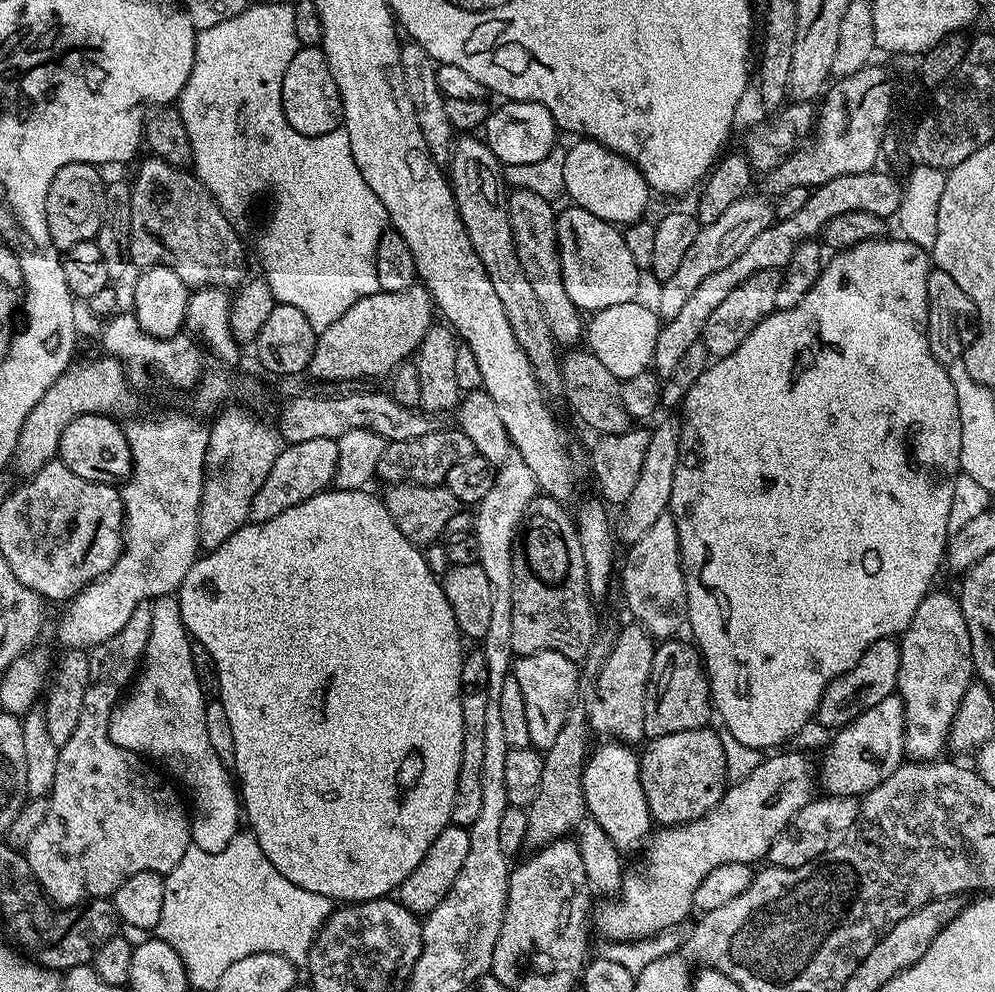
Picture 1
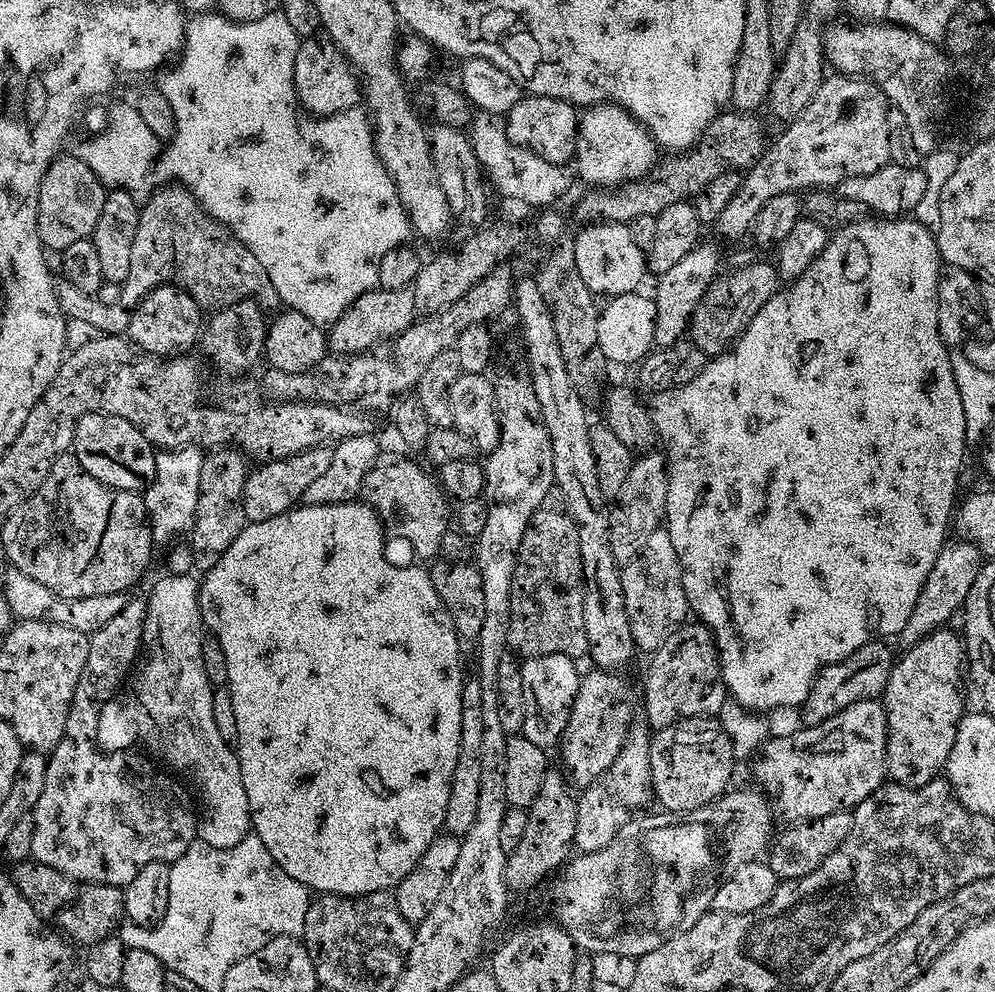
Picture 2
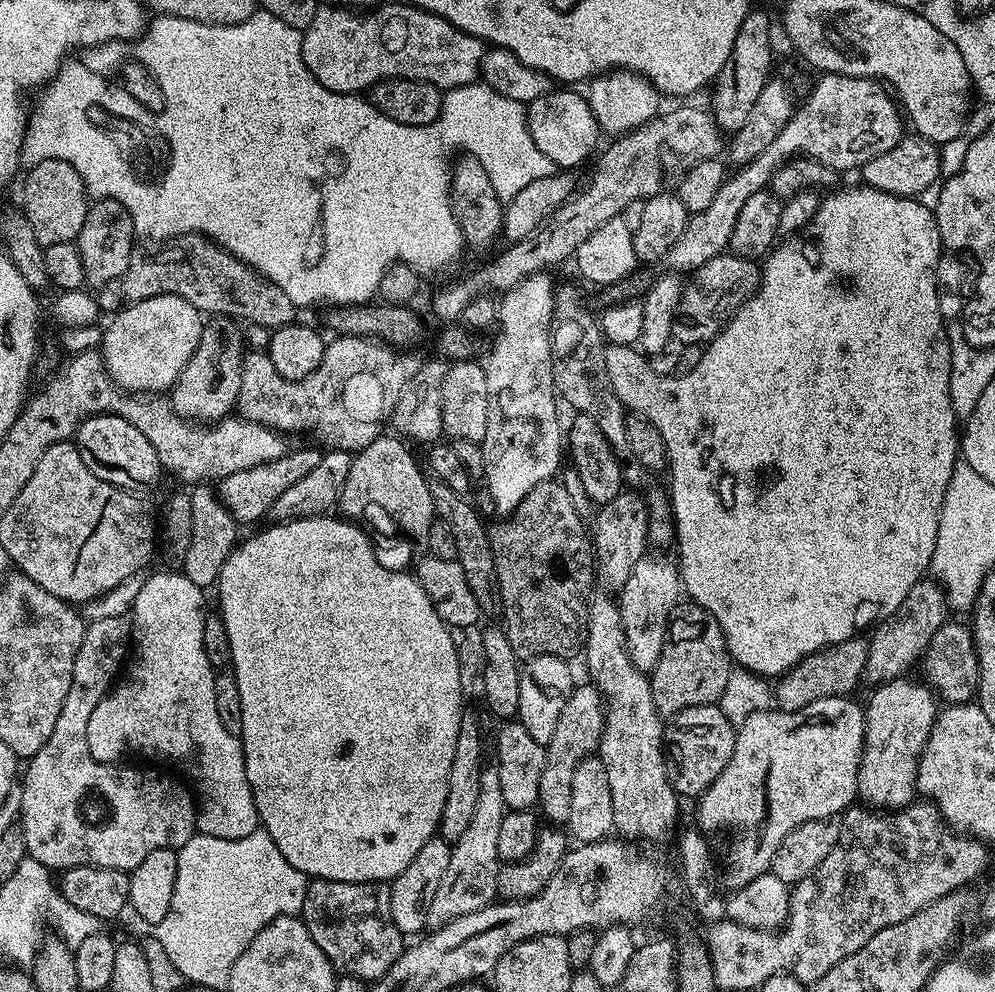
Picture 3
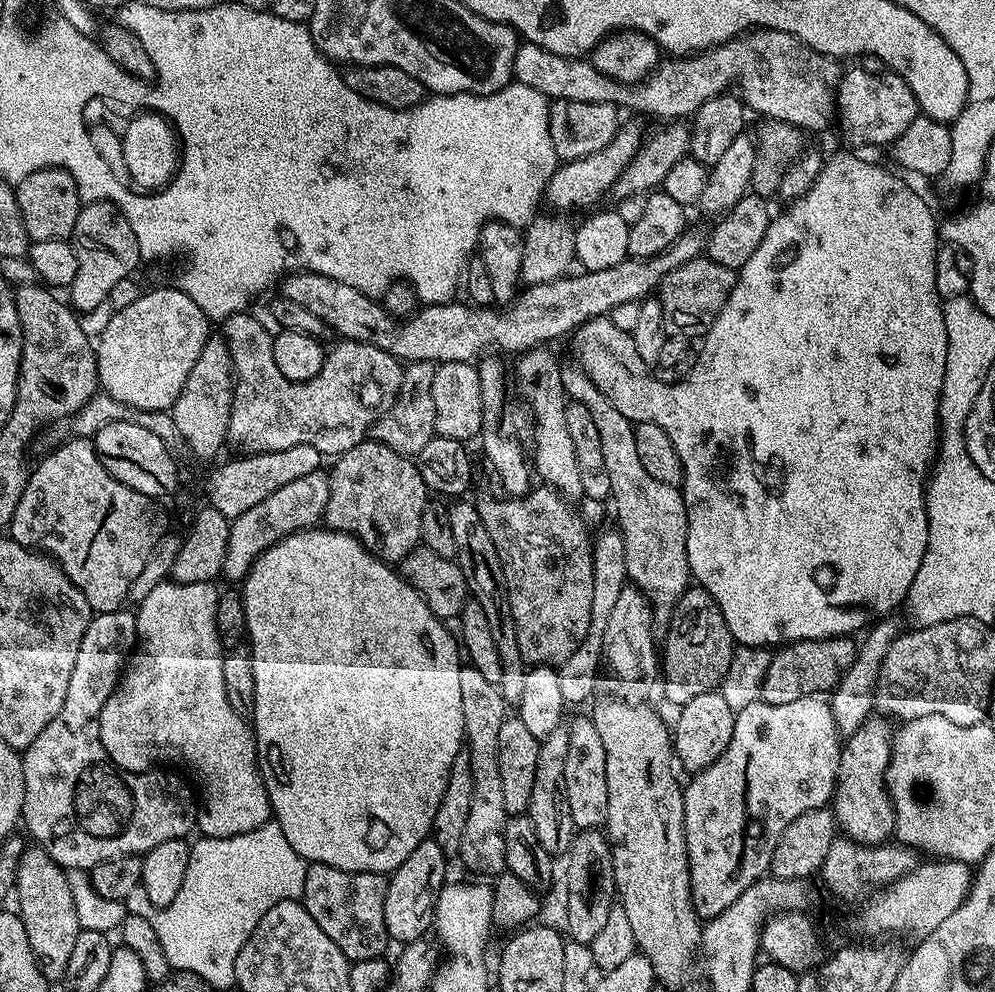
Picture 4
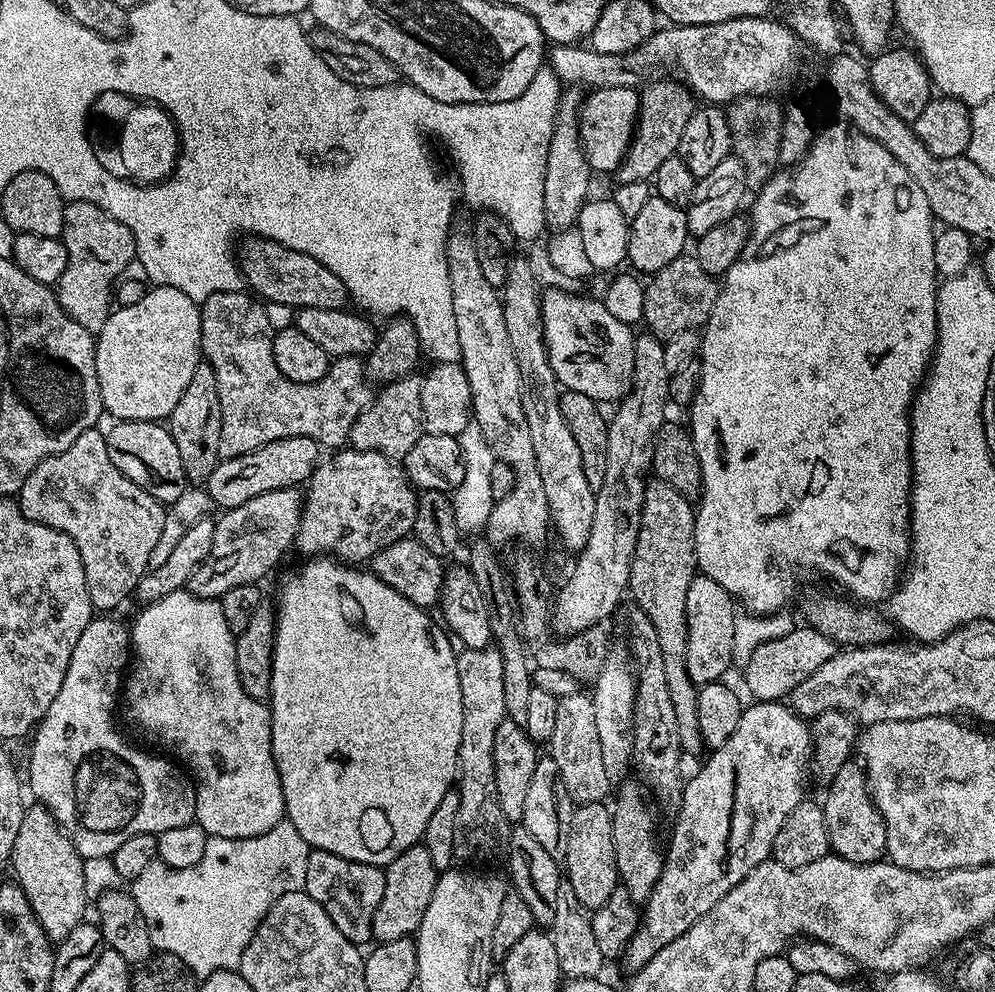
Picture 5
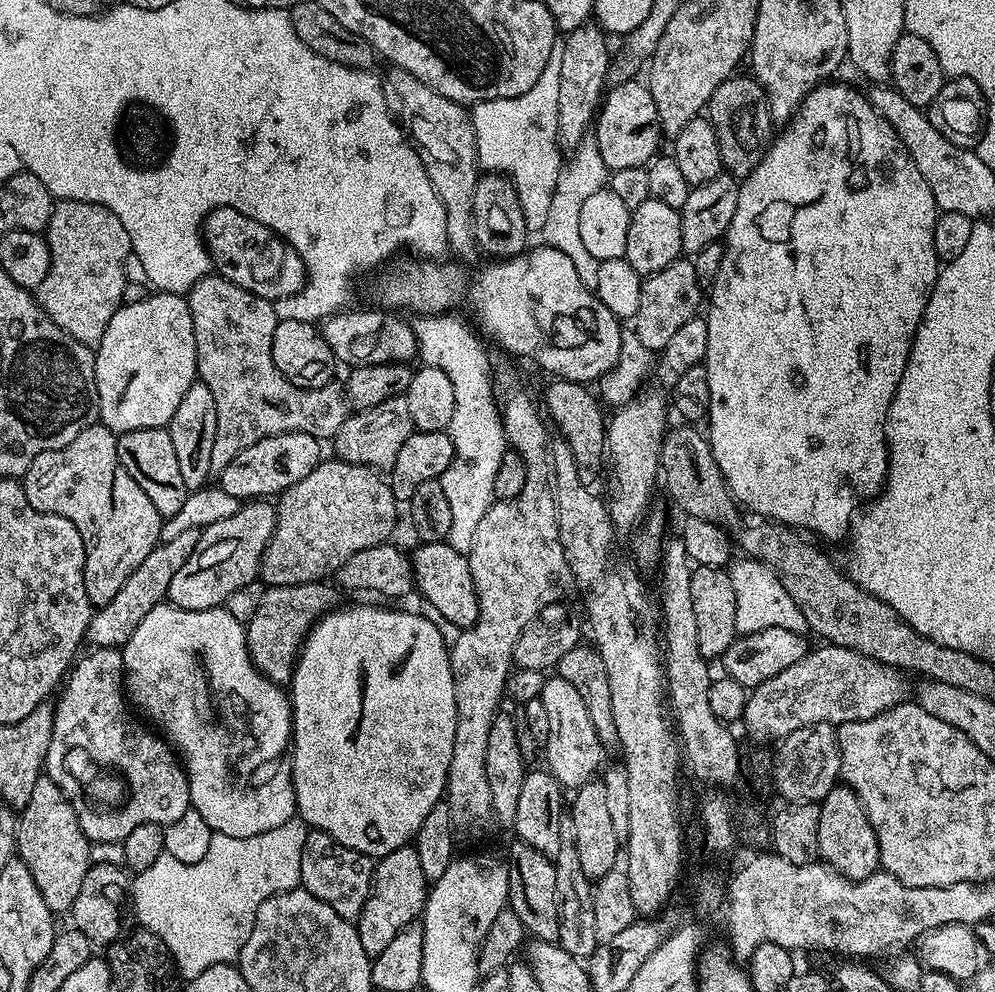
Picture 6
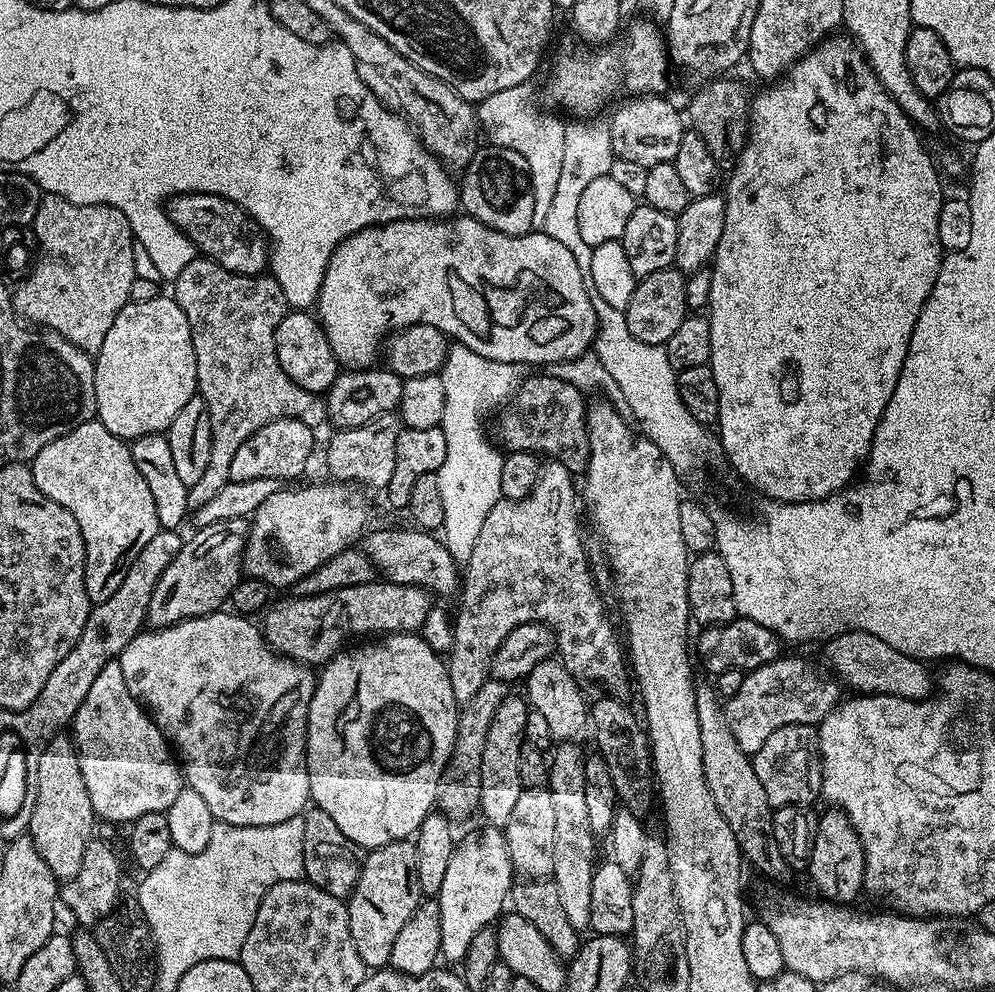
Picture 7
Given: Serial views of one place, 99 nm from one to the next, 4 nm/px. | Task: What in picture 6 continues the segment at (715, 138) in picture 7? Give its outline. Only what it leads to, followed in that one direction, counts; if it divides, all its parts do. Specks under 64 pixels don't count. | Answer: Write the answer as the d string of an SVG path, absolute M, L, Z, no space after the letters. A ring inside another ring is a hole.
M733 74L723 80L718 90L710 94L706 109L706 118L714 126L714 134L718 134L718 150L722 153L724 172L737 178L749 176L756 169L774 139L772 115L762 86L751 75L740 75Z

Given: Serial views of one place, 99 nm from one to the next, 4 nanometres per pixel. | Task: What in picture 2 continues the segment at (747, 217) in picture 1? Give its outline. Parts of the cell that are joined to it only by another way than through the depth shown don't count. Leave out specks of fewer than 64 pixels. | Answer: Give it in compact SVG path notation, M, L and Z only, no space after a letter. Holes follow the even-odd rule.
M701 242L686 258L682 258L671 270L666 270L655 281L656 317L654 318L654 338L662 348L670 348L674 342L685 339L692 323L692 315L702 298L702 294L717 279L720 268L720 252L712 244Z

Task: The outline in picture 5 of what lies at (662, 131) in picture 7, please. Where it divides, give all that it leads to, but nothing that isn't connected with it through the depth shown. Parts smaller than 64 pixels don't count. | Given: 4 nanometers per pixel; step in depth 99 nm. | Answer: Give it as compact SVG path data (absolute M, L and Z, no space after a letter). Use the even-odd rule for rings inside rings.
M626 86L597 88L585 95L580 105L580 141L589 168L593 173L615 173L632 144L636 116L640 113L640 92Z

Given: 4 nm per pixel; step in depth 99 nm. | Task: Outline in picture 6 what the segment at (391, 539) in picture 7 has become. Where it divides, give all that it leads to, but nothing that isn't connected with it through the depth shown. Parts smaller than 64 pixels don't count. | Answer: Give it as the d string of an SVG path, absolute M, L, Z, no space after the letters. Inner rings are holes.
M442 540L433 544L421 543L416 547L420 548L411 549L410 552L412 568L416 571L415 591L421 592L436 607L435 615L441 621L449 620L456 630L472 627L478 618L478 594L474 590L474 578L470 574L467 555L454 550L454 546Z

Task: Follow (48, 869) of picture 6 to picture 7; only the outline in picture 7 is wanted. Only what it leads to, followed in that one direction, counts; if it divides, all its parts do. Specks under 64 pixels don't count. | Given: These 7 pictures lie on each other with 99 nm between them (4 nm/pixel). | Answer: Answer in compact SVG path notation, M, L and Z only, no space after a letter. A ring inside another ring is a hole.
M57 734L44 745L40 756L34 760L34 784L36 780L36 801L32 804L32 813L28 816L27 835L32 837L42 862L50 866L57 881L72 880L74 874L82 868L82 854L86 846L94 839L92 827L98 824L98 817L90 806L90 794L82 778L80 757L76 754L76 745L67 735Z

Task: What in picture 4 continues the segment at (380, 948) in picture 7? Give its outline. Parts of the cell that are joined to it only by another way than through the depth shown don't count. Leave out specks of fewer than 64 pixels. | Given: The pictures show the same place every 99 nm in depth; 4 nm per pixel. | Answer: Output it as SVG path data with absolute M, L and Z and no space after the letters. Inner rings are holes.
M429 838L418 842L418 846L410 850L410 858L406 858L406 862L402 862L402 866L398 866L395 872L388 876L384 921L393 941L400 940L401 945L406 945L429 935L434 924L436 897L446 883L444 875L448 872L448 864L450 860L442 854L442 846Z

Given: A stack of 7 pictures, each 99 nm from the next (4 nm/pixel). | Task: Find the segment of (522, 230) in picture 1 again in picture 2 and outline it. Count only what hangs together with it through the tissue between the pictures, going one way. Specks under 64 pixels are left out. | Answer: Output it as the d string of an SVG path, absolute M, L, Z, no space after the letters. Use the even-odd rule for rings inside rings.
M556 210L541 211L544 213L536 220L536 236L548 249L544 252L544 261L541 262L540 269L534 273L534 279L550 310L550 318L554 322L554 334L558 334L558 350L562 350L562 362L566 362L566 374L570 374L570 382L574 382L581 398L585 402L592 402L596 395L596 399L601 395L605 387L604 371L609 371L610 368L608 359L602 354L602 346L598 346L600 308L597 297L586 286L586 282L582 282L582 274L578 274L578 266L574 262L573 233L571 231L568 233L567 222L558 213L552 211Z

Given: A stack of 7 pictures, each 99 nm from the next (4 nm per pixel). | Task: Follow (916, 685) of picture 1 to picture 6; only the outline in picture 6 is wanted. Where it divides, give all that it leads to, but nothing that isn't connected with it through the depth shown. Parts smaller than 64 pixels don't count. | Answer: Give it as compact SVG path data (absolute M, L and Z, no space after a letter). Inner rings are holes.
M843 782L837 783L836 787L830 790L830 794L826 794L826 798L819 801L818 807L820 810L818 814L819 859L834 869L839 876L845 876L848 880L861 880L874 875L880 868L880 847L874 830L866 818L864 807L858 802L858 798L852 793L851 788Z

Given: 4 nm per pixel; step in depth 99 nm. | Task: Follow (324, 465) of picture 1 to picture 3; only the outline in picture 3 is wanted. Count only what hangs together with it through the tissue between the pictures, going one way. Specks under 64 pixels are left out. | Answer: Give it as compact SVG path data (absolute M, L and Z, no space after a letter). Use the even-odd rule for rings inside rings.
M293 447L282 458L274 458L274 462L266 462L262 466L250 466L250 470L238 470L238 474L230 474L218 481L218 499L228 513L236 520L237 525L252 524L255 520L267 517L272 511L274 502L294 482L299 482L314 466L318 466L322 452L316 448Z

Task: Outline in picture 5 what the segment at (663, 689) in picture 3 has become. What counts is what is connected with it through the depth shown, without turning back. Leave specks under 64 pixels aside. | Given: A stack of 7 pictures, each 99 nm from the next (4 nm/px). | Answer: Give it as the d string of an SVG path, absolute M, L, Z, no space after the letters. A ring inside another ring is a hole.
M698 574L690 582L690 590L686 593L686 670L696 685L714 684L727 668L733 667L731 651L733 649L734 626L738 615L737 601L714 578Z

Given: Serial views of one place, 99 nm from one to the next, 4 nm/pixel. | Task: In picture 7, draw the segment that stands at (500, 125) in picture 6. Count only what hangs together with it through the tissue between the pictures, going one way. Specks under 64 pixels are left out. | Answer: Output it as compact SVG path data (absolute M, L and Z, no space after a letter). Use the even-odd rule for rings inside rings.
M533 81L519 84L490 98L479 101L477 121L481 129L488 134L495 147L516 150L525 158L528 172L531 174L531 188L534 194L533 229L541 229L550 210L555 195L563 153L565 153L565 123L559 121L555 113L544 112L536 104L536 88Z

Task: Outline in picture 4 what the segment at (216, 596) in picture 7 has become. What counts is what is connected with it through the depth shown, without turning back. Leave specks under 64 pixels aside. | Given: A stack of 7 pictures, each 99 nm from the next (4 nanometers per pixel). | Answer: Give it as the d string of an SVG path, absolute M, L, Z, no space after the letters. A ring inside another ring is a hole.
M321 470L306 474L296 481L274 490L270 498L258 502L258 506L246 510L246 514L235 517L229 523L230 538L226 542L226 562L222 573L223 579L243 581L252 564L267 548L284 540L291 532L303 532L305 528L319 525L324 519L326 502L330 496L328 485L329 473Z

